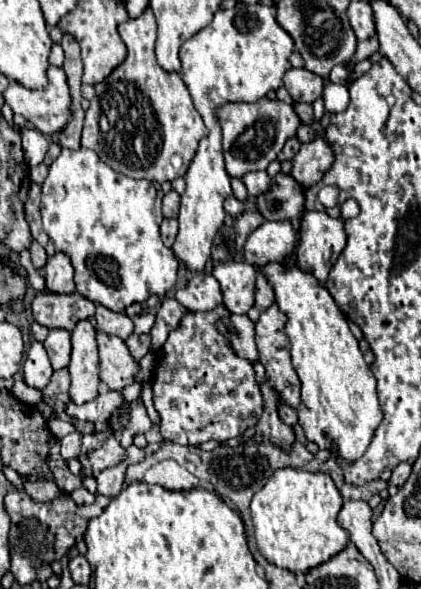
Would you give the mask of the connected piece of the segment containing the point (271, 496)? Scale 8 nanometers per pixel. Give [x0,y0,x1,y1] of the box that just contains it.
[252,467,348,573]

